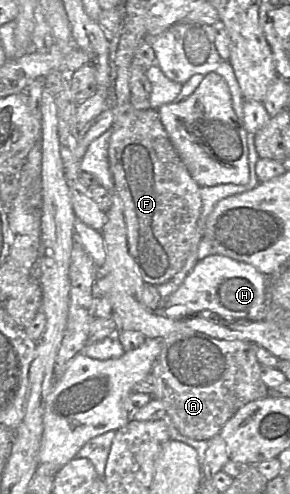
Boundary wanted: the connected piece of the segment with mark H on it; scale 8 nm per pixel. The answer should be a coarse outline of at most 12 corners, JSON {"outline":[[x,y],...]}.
{"outline":[[214,254],[163,300],[189,314],[264,320],[266,275]]}

